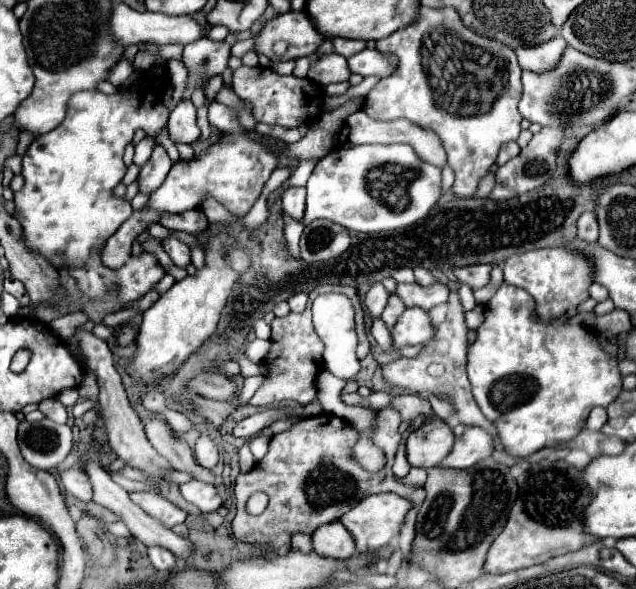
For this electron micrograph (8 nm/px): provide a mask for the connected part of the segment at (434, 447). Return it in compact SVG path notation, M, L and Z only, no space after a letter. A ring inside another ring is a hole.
M431 416L421 422L407 438L407 460L411 466L431 468L437 466L453 448L455 434L451 426L439 416Z

